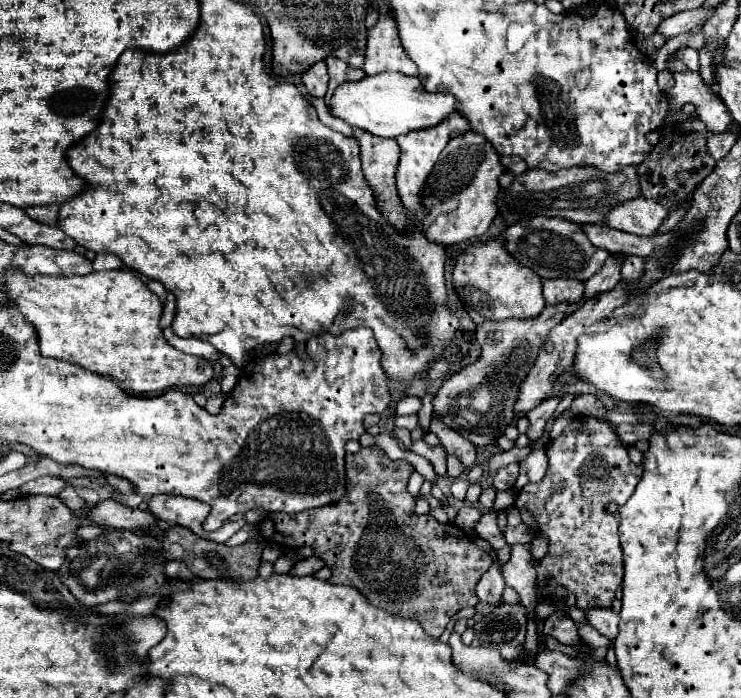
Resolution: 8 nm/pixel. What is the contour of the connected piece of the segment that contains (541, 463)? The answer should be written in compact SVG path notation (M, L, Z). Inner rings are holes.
M533 449L531 455L519 463L521 471L519 471L519 479L515 483L515 489L523 489L527 483L533 481L541 481L545 471L547 471L547 455L543 449Z

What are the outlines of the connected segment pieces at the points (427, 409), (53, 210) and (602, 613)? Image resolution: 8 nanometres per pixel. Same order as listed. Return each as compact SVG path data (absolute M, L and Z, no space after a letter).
M427 392L422 398L422 408L418 413L419 424L428 432L433 414L432 400L434 395Z
M59 205L27 207L25 211L27 211L27 215L31 215L31 219L35 219L39 223L51 223L51 225L57 225L59 223Z
M591 609L591 611L587 611L587 621L591 627L595 627L607 639L617 637L619 613L615 613L613 609Z

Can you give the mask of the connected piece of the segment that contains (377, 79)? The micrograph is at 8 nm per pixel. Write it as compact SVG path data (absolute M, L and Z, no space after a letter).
M387 71L373 77L367 75L355 83L343 83L337 87L331 99L331 109L335 117L381 137L399 137L409 131L435 127L443 119L457 113L457 105L457 99L449 93L425 91L417 77Z

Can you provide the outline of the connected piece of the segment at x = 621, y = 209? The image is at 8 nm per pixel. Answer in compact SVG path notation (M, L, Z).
M639 197L611 209L607 213L605 223L613 229L621 229L639 237L653 237L657 235L667 215L669 215L669 209L665 209L661 203Z

